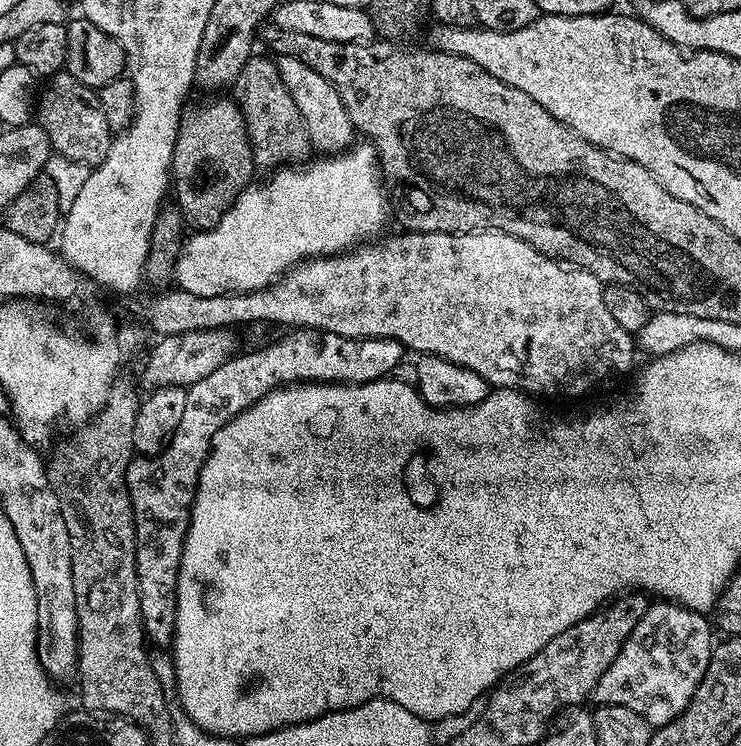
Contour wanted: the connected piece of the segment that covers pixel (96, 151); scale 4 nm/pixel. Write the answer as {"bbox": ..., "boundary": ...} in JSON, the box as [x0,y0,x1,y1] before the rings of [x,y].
{"bbox":[38,70,114,166],"boundary":[[[66,70],[47,77],[45,84],[48,85],[45,88],[43,85],[38,96],[38,123],[42,130],[46,130],[53,153],[89,166],[101,164],[112,145],[114,129],[108,125],[97,89],[87,88]]]}

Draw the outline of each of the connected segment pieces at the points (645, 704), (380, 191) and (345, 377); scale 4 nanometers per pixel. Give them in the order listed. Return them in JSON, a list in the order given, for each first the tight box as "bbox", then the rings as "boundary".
[{"bbox":[591,603,713,729],"boundary":[[[649,603],[641,620],[609,668],[601,676],[591,699],[597,705],[617,704],[634,710],[653,729],[661,728],[678,718],[690,706],[702,674],[712,661],[713,625],[703,612],[692,612],[680,604]]]},{"bbox":[175,143,390,296],"boundary":[[[353,143],[351,148],[331,158],[316,158],[320,160],[313,159],[300,167],[281,167],[269,175],[272,177],[268,184],[253,183],[245,188],[215,227],[197,231],[183,241],[180,255],[176,257],[175,287],[198,296],[257,292],[279,280],[292,265],[302,260],[334,256],[375,241],[384,223],[390,220],[390,201],[378,179],[376,151],[370,146],[361,148],[359,144]]]},{"bbox":[128,328,396,649],"boundary":[[[297,328],[287,333],[281,340],[276,340],[273,344],[268,344],[265,348],[260,348],[257,352],[248,352],[245,356],[233,355],[227,359],[224,364],[218,366],[216,370],[211,371],[202,378],[201,381],[194,382],[192,388],[192,400],[186,400],[186,411],[182,413],[182,422],[178,422],[178,430],[170,438],[170,442],[165,446],[163,452],[155,458],[137,459],[128,467],[128,497],[132,503],[132,513],[134,514],[134,530],[136,531],[136,573],[138,574],[138,594],[140,595],[140,617],[144,623],[144,635],[149,645],[157,644],[158,647],[167,649],[172,643],[172,638],[176,634],[176,583],[178,582],[178,570],[180,569],[180,559],[184,549],[184,539],[188,533],[188,514],[192,511],[192,499],[196,497],[196,487],[200,481],[200,471],[206,462],[208,452],[212,449],[212,439],[215,438],[217,430],[227,424],[232,417],[249,408],[251,404],[257,404],[268,392],[274,391],[275,388],[287,386],[289,384],[298,384],[301,382],[331,382],[333,384],[365,384],[371,380],[379,380],[389,375],[388,368],[396,364],[396,356],[392,352],[380,352],[386,348],[383,340],[355,340],[339,336],[333,332],[323,332],[317,328]]]}]

